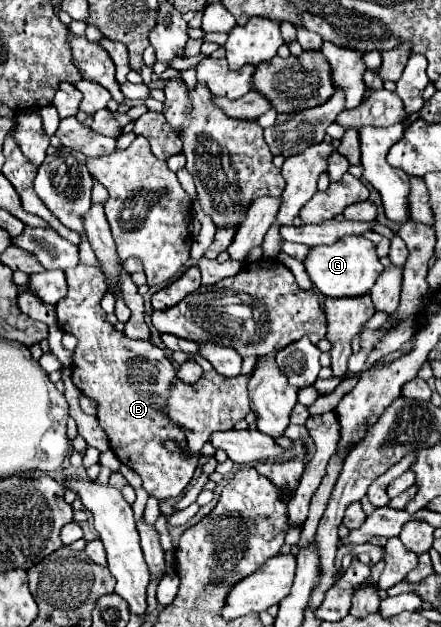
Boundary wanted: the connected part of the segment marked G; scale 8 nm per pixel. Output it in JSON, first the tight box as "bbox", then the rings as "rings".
{"bbox":[305,237,383,297],"rings":[[[343,237],[339,243],[313,247],[305,259],[305,269],[313,281],[313,287],[325,297],[363,297],[383,273],[375,245],[365,237]]]}

